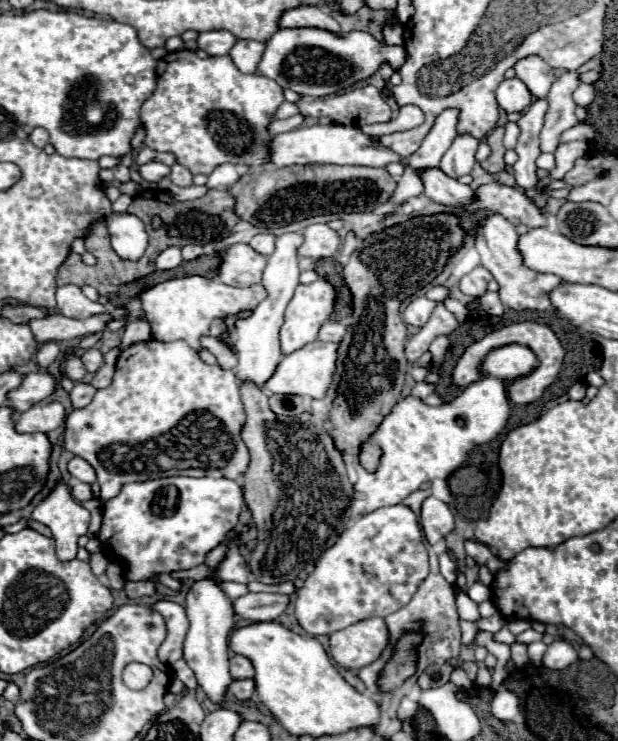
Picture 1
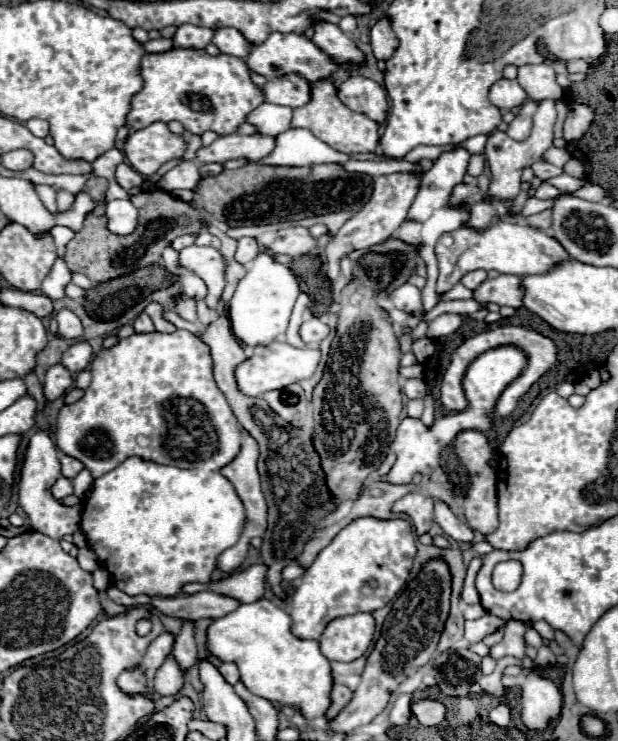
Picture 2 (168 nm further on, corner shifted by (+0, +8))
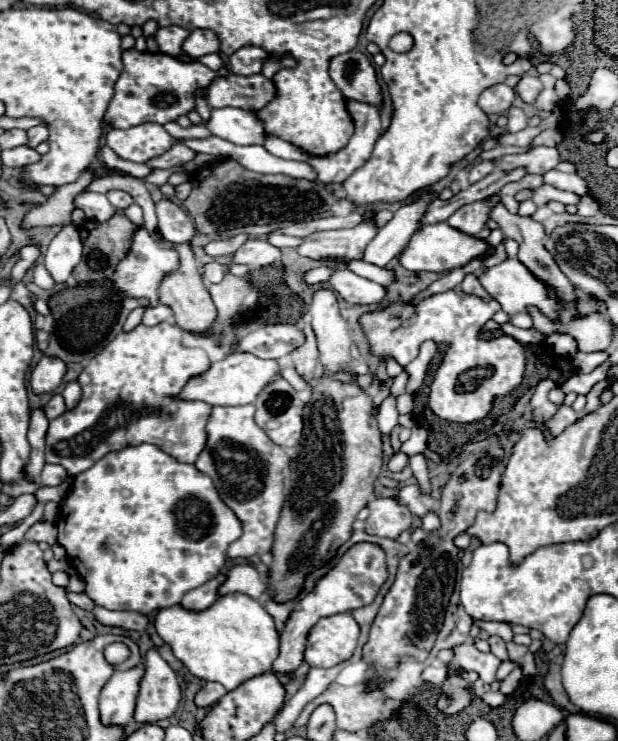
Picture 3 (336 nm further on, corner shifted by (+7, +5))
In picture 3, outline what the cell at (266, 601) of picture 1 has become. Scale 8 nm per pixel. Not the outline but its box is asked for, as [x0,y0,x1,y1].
[93,607,151,631]

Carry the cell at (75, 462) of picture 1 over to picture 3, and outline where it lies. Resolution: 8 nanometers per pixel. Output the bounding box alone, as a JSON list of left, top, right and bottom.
[39,465,67,485]

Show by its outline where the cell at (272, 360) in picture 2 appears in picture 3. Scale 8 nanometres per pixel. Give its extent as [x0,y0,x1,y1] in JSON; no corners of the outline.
[177,353,277,407]

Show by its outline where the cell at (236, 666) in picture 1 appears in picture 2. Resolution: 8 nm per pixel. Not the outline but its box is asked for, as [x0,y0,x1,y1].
[218,662,240,684]

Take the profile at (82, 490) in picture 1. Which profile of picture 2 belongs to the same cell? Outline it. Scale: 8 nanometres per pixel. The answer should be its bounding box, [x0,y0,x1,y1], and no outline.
[52,476,74,500]

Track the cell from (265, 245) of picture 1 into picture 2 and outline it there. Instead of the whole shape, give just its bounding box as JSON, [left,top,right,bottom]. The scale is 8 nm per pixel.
[236,236,260,264]

